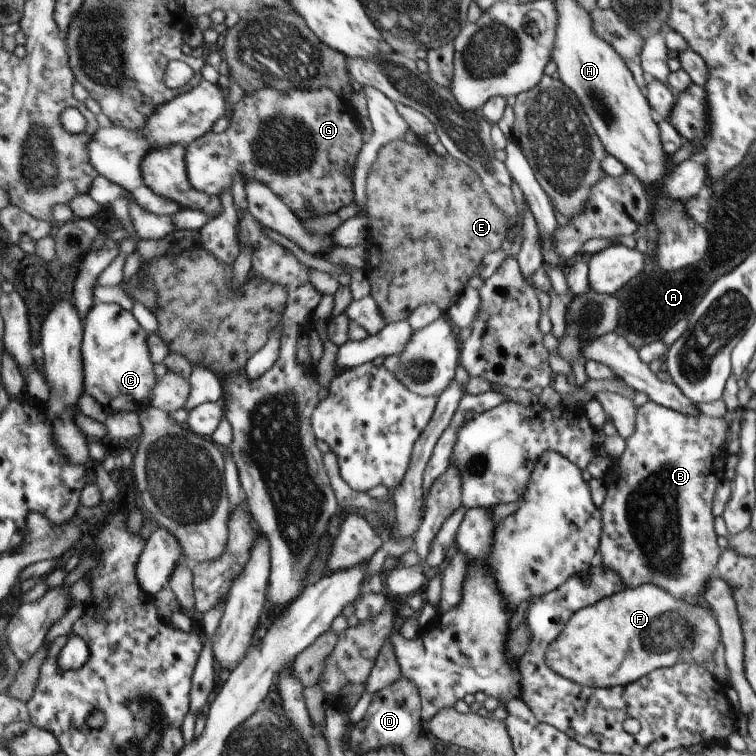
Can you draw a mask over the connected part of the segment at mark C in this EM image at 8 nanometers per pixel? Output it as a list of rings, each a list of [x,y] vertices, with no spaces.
[[[99,303],[88,312],[84,323],[84,341],[82,342],[82,353],[84,358],[84,372],[87,372],[87,390],[93,394],[108,414],[117,411],[129,411],[140,413],[152,406],[154,390],[158,383],[158,376],[155,374],[155,363],[151,360],[149,350],[149,334],[143,326],[137,322],[131,311],[123,308],[117,303]]]

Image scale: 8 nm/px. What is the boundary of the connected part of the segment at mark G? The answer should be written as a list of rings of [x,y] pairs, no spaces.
[[[264,86],[257,92],[246,92],[231,112],[229,126],[222,133],[209,131],[186,146],[187,172],[198,191],[222,198],[233,186],[233,178],[240,174],[244,182],[253,180],[267,185],[295,216],[305,221],[336,213],[354,200],[352,168],[364,143],[363,134],[356,125],[352,105],[329,87],[287,92]]]

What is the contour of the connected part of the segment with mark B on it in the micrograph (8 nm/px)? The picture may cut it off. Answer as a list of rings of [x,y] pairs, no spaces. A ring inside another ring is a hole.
[[[651,399],[636,409],[634,431],[624,440],[623,453],[610,461],[602,476],[605,496],[601,504],[602,538],[598,563],[617,572],[624,588],[651,583],[686,602],[706,589],[706,582],[721,554],[715,544],[712,502],[719,480],[723,478],[725,422],[703,413],[679,413]]]

